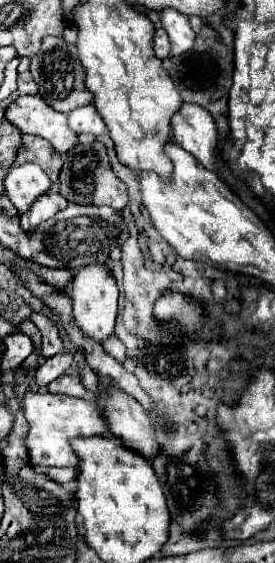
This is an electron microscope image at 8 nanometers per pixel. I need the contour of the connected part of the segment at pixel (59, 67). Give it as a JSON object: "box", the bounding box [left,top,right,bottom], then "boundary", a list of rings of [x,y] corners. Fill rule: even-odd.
{"box":[29,36,93,114],"boundary":[[[59,36],[43,38],[43,44],[41,44],[39,52],[31,58],[29,72],[39,86],[39,96],[57,112],[67,114],[73,108],[91,104],[91,100],[93,100],[91,92],[87,92],[87,88],[83,84],[83,66],[77,58],[77,48],[73,44],[67,44]]]}

